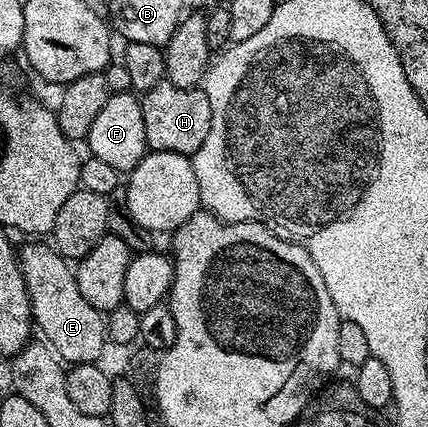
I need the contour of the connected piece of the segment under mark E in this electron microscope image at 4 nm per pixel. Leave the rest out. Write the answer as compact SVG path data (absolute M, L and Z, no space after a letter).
M28 240L18 250L20 271L30 296L32 320L37 331L44 333L43 341L56 352L65 363L99 363L106 343L106 318L78 292L76 275L69 259L44 240Z

